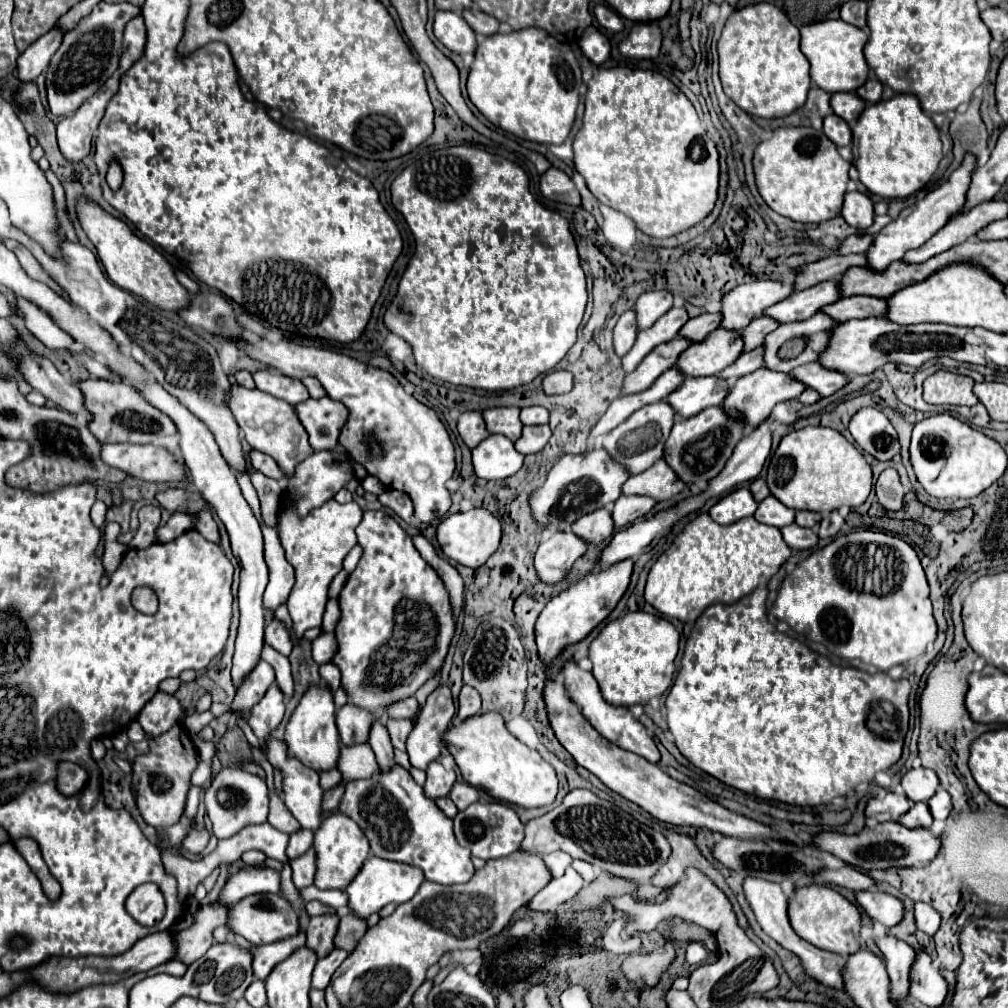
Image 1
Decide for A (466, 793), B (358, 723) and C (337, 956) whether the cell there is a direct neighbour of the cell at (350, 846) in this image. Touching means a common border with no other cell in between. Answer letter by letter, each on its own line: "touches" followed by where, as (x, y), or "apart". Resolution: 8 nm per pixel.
A: apart
B: apart
C: apart

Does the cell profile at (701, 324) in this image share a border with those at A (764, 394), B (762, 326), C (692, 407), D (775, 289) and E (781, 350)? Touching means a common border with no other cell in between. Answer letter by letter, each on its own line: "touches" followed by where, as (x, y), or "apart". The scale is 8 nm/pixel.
A: apart
B: apart
C: apart
D: touches (722, 315)
E: apart

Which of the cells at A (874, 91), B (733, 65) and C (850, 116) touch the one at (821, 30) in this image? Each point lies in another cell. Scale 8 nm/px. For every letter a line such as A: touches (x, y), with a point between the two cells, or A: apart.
A: touches (862, 83)
B: touches (804, 55)
C: touches (843, 91)

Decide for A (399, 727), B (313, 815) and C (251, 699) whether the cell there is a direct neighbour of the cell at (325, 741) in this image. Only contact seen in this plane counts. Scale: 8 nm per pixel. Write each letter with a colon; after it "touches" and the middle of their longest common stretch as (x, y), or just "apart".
A: apart
B: touches (298, 761)
C: apart

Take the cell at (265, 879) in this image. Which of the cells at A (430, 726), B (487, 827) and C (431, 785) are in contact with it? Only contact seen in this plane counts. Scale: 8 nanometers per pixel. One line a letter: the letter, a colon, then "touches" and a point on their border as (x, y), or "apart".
A: apart
B: apart
C: apart

